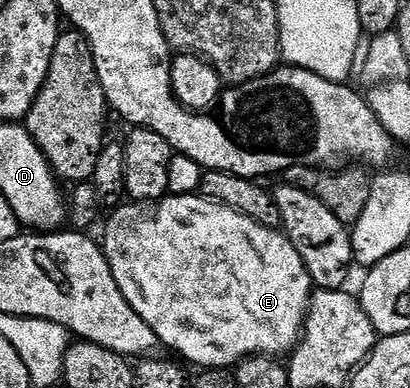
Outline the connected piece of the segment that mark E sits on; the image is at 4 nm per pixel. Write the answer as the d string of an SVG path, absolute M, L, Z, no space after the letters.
M197 193L173 195L158 199L156 202L131 201L130 206L122 206L106 222L106 231L100 237L102 251L106 254L108 264L112 268L112 276L128 304L136 308L136 312L156 332L159 343L163 347L171 346L178 354L187 358L187 363L195 362L198 368L234 368L246 358L255 356L283 356L289 355L302 336L302 327L306 324L306 312L310 309L312 283L308 276L308 268L304 268L304 260L300 260L300 252L287 238L281 229L265 226L240 212Z

